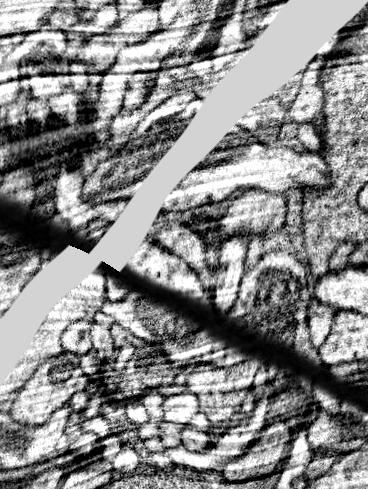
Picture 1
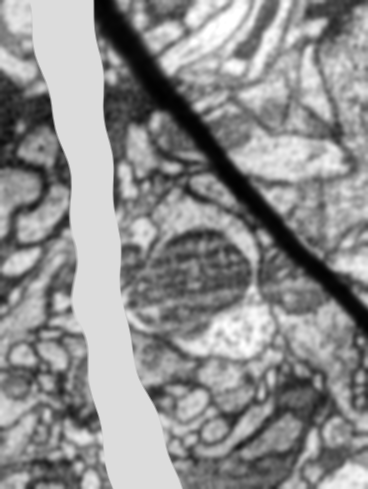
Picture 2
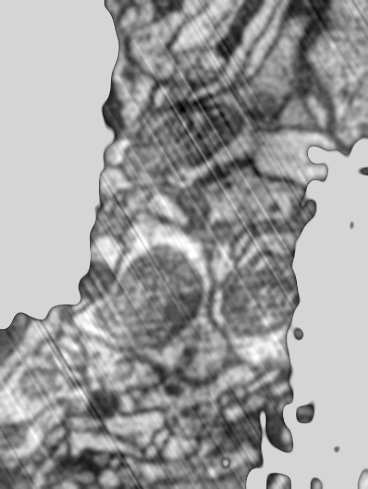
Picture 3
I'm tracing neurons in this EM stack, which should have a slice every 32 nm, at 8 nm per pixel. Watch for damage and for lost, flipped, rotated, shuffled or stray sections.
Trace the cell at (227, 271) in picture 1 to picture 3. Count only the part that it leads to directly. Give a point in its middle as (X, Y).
(223, 263)

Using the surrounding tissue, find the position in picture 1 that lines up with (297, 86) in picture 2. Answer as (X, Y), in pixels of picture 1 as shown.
(297, 102)

